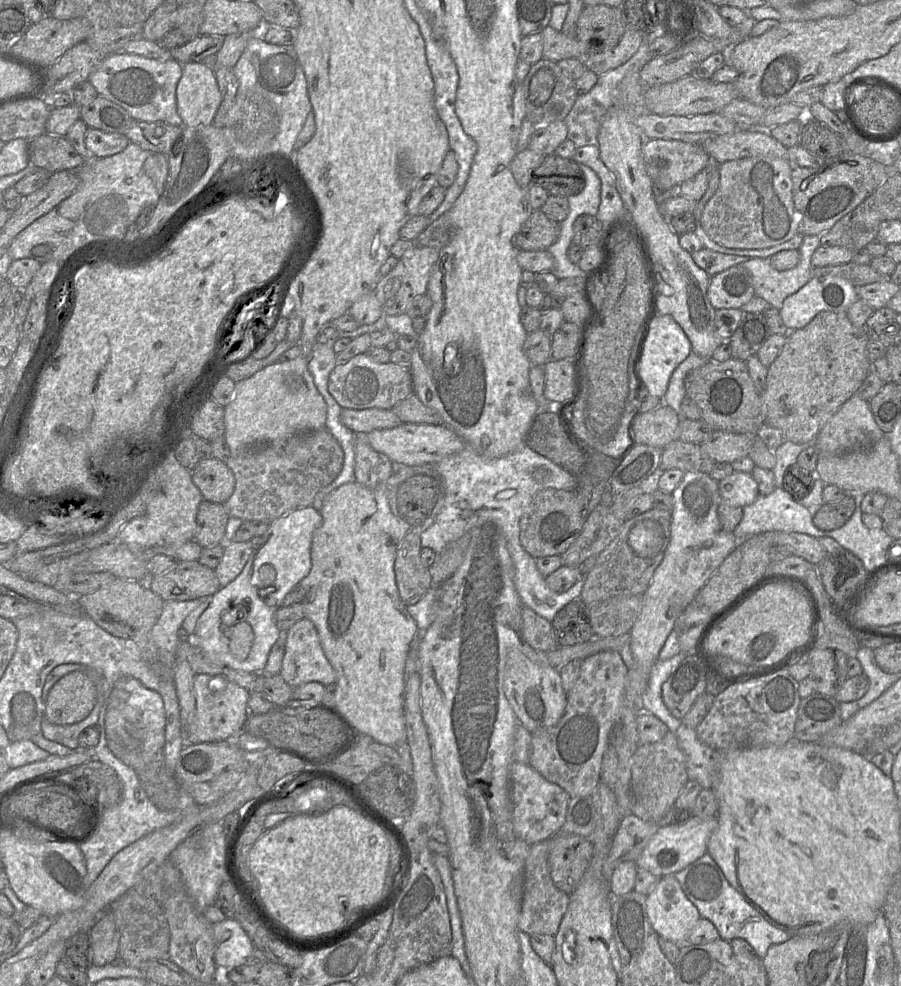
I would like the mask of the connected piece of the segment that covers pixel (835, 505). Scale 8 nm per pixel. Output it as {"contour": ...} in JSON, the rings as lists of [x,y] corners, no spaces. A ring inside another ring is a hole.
{"contour":[[[847,494],[842,500],[824,503],[817,510],[813,510],[813,524],[820,530],[831,531],[842,527],[855,510],[855,499]]]}

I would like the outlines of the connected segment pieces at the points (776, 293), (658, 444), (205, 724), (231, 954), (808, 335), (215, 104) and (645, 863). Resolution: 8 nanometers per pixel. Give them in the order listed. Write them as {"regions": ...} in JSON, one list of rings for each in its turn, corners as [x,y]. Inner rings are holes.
{"regions":[[[[804,235],[798,250],[799,262],[789,270],[778,271],[772,267],[769,258],[760,257],[748,257],[738,266],[749,273],[755,296],[766,300],[770,307],[780,310],[784,300],[810,280],[811,258],[820,245],[818,235]]],[[[664,403],[648,412],[637,413],[629,433],[634,444],[664,449],[678,440],[682,417]]],[[[196,674],[194,678],[196,717],[185,735],[186,744],[222,742],[234,739],[249,717],[250,692],[222,675]]],[[[233,918],[212,925],[215,942],[214,962],[229,970],[246,962],[254,951],[254,944],[240,923]]],[[[821,312],[805,327],[791,331],[781,353],[768,367],[766,387],[761,394],[766,422],[779,429],[788,441],[805,446],[814,445],[827,422],[858,391],[872,370],[867,354],[868,342],[866,325],[865,328],[853,325],[845,312]]],[[[203,63],[182,64],[182,76],[176,87],[176,106],[184,127],[213,124],[215,114],[221,103],[222,94],[218,88],[214,71]]],[[[690,816],[686,821],[662,825],[648,840],[642,853],[636,860],[638,869],[643,869],[653,875],[664,877],[673,875],[695,862],[707,853],[709,837],[717,828],[716,816],[699,818]]]]}

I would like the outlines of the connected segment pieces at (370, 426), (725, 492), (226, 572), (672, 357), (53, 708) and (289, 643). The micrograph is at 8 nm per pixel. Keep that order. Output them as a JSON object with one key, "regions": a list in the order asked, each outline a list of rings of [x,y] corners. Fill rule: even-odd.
{"regions":[[[[342,408],[340,419],[356,434],[368,434],[373,430],[390,429],[402,424],[392,409],[382,408],[363,410]]],[[[734,471],[718,482],[723,502],[731,506],[745,507],[759,496],[758,485],[751,473]]],[[[224,542],[224,554],[214,569],[221,587],[232,582],[243,570],[253,552],[253,542]]],[[[659,315],[651,323],[640,363],[640,375],[646,389],[653,396],[663,399],[673,371],[692,353],[689,338],[670,315]]],[[[81,671],[61,677],[45,700],[44,718],[57,725],[78,723],[89,716],[96,703],[96,689]]],[[[309,618],[296,622],[286,635],[279,674],[291,687],[308,682],[319,682],[324,686],[337,682],[336,671],[327,659],[319,633]]]]}

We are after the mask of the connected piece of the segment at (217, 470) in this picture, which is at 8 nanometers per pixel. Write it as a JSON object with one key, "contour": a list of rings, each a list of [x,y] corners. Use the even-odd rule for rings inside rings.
{"contour":[[[214,457],[200,460],[191,475],[204,500],[224,504],[234,492],[233,472]]]}

